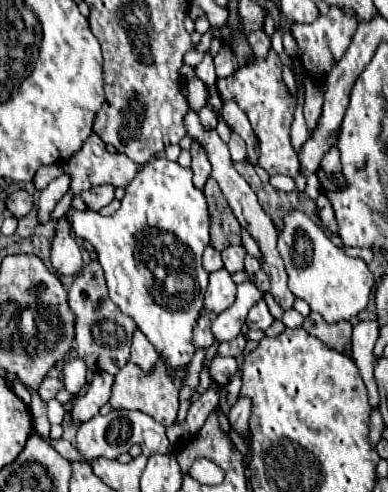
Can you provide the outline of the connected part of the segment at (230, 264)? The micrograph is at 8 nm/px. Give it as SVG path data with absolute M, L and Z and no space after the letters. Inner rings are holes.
M232 245L232 247L226 247L222 251L222 261L224 268L230 273L244 270L244 259L246 255L246 249L242 245Z

